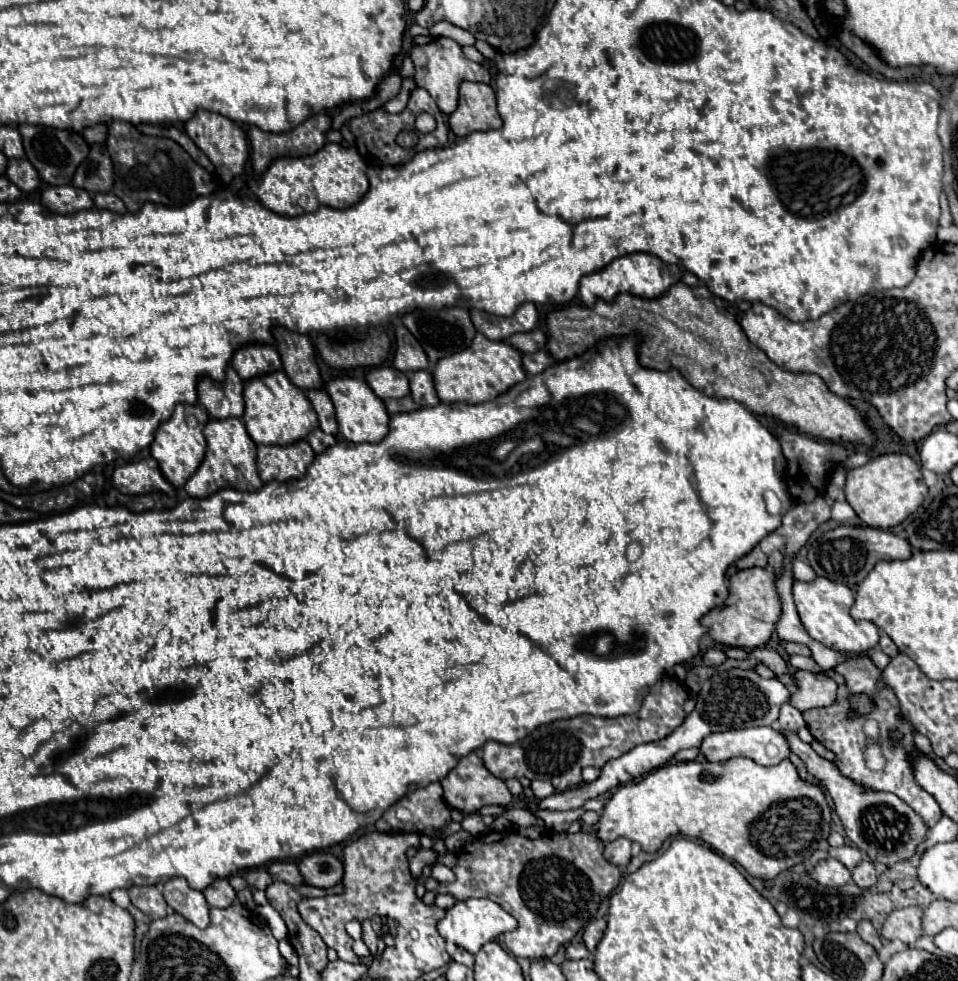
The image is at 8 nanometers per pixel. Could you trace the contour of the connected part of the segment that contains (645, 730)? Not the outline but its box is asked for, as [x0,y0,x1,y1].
[483,680,689,792]

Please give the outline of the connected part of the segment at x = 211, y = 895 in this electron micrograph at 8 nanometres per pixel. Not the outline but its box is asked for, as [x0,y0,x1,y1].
[203,880,237,908]

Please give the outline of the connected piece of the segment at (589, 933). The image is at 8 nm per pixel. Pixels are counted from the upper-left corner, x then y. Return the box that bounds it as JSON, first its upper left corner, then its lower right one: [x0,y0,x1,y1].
[583,918,607,952]

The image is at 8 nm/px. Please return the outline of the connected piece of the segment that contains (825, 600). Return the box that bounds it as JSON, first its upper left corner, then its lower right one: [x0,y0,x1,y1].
[793,578,879,654]

